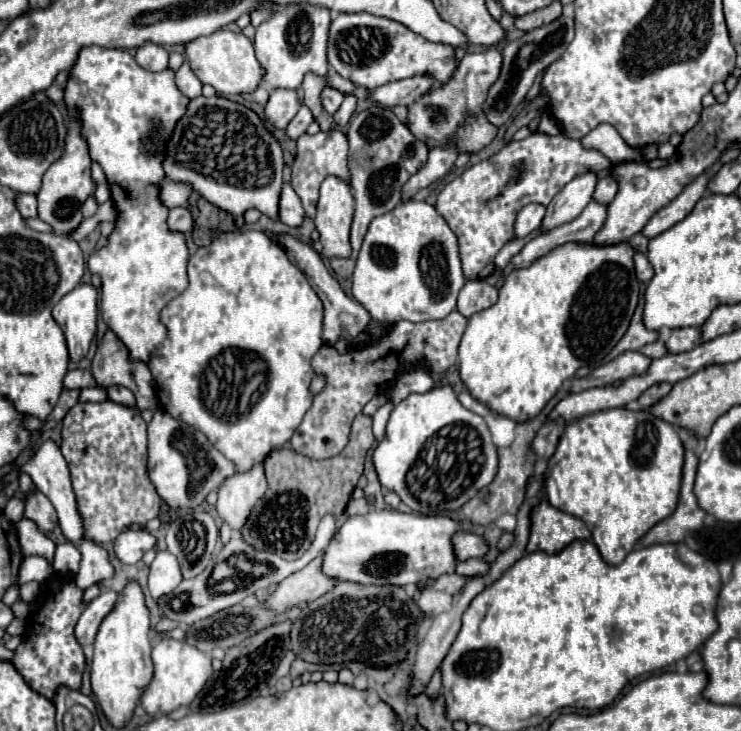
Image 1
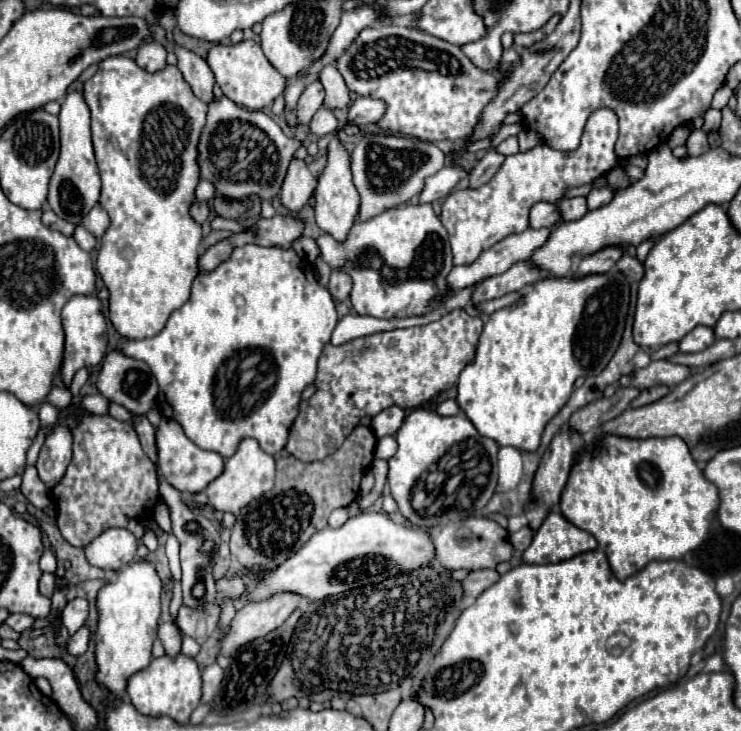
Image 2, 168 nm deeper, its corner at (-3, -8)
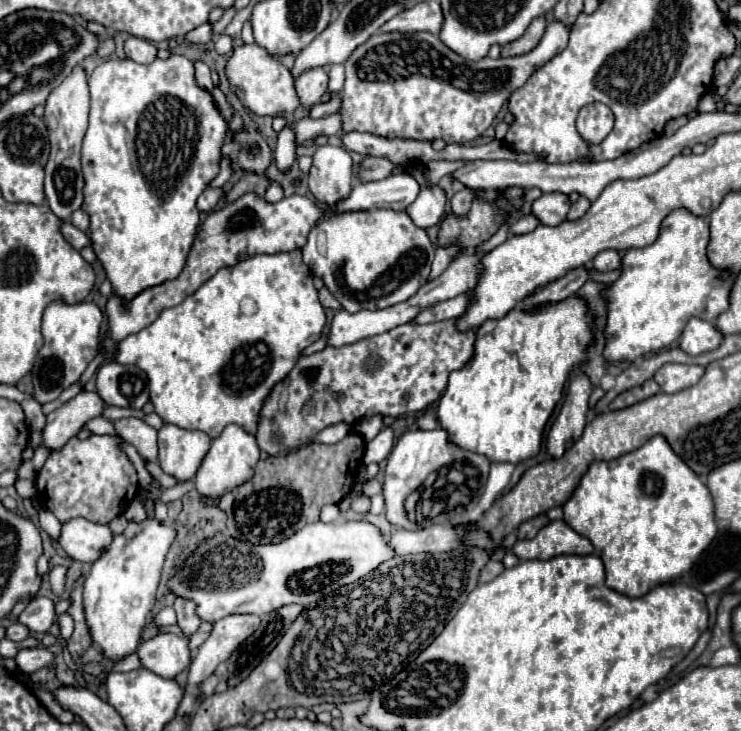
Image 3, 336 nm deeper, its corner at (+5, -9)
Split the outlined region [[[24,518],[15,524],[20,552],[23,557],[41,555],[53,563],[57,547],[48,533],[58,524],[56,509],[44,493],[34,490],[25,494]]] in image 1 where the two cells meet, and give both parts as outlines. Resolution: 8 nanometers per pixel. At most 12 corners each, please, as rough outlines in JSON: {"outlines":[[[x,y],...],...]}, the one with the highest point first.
{"outlines":[[[25,494],[23,517],[48,535],[58,524],[48,497]],[[35,523],[15,524],[23,557],[41,555],[53,563],[57,547]]]}

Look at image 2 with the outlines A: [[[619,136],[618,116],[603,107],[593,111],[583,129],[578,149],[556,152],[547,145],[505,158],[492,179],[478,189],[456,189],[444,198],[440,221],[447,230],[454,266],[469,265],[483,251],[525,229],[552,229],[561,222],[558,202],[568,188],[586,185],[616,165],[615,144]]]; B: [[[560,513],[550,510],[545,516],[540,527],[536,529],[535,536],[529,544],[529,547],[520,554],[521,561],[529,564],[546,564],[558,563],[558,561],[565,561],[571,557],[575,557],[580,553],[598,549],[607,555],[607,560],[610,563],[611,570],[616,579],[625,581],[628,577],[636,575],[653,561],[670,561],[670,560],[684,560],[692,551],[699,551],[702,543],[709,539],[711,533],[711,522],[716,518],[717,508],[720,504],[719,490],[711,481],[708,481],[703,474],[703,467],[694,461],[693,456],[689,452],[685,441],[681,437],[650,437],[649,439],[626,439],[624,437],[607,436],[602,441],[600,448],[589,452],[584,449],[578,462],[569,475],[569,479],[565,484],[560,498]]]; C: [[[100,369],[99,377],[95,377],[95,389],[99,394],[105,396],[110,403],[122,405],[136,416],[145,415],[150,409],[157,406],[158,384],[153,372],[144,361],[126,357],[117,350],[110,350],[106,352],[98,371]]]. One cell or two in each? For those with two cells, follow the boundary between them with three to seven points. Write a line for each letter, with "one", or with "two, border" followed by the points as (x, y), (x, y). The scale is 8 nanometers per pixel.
A: two, border (557, 202), (539, 200), (529, 210), (530, 227)
B: two, border (560, 512), (575, 525), (586, 530), (595, 539), (598, 547)
C: one

